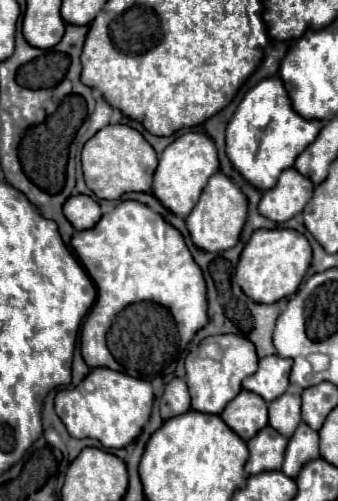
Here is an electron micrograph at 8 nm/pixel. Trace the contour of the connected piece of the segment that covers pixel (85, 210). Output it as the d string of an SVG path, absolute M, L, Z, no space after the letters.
M74 195L66 201L64 215L76 231L86 231L86 229L92 229L100 221L102 211L100 211L100 205L92 197Z

